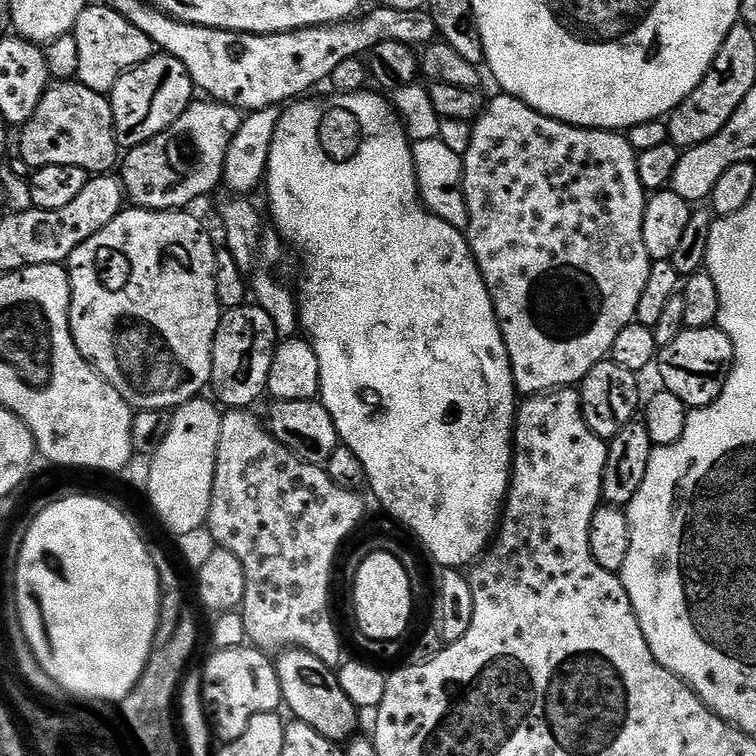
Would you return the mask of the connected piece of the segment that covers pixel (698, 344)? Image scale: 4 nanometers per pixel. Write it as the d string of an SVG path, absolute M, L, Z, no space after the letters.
M719 326L710 328L684 328L658 352L658 369L663 387L670 394L678 394L689 408L710 406L722 394L732 364L736 361L734 346L730 338Z

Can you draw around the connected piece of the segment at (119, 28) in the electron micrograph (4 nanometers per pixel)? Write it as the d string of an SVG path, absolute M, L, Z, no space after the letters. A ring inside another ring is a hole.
M89 3L87 8L78 14L74 29L78 42L78 74L76 80L90 86L95 92L111 93L122 74L146 62L154 54L151 38L142 34L134 22L130 22L115 7L104 4Z

